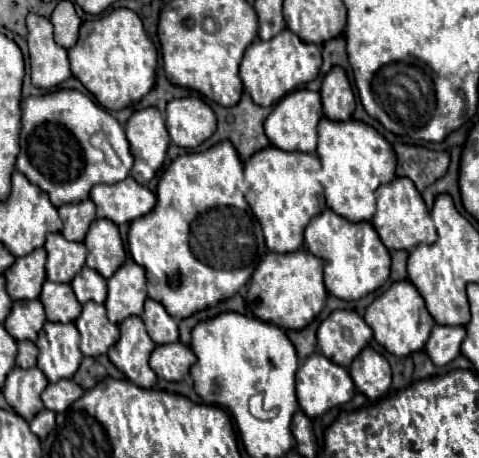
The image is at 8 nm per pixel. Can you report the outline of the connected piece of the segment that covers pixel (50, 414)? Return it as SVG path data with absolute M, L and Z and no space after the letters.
M42 409L42 413L38 413L38 417L34 417L30 421L30 429L40 439L44 439L52 431L52 427L54 427L54 411L50 411L50 409Z

